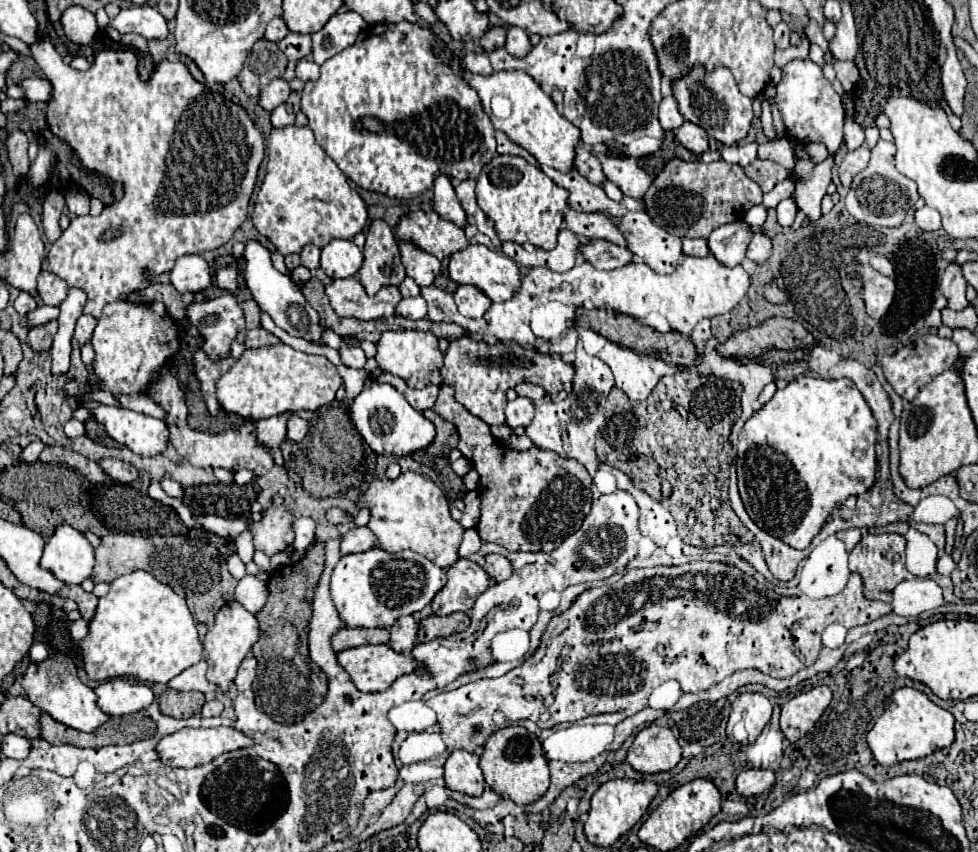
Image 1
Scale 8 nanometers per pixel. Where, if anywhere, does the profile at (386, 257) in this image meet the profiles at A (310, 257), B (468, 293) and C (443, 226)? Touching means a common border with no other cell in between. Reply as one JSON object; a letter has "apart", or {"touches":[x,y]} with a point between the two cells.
{"A":"apart","B":"apart","C":{"touches":[395,234]}}

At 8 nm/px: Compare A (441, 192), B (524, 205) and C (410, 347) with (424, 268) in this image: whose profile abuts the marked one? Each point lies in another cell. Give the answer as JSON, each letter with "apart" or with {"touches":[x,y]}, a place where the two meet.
{"A":"apart","B":"apart","C":"apart"}

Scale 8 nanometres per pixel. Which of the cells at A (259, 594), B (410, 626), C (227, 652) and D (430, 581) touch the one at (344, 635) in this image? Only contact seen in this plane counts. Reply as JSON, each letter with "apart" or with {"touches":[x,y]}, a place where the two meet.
{"A":"apart","B":{"touches":[389,637]},"C":"apart","D":{"touches":[366,628]}}

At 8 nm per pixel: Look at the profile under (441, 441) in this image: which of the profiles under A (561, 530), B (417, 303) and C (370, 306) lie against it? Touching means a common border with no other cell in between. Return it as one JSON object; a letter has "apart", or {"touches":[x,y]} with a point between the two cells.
{"A":{"touches":[450,422]},"B":"apart","C":"apart"}

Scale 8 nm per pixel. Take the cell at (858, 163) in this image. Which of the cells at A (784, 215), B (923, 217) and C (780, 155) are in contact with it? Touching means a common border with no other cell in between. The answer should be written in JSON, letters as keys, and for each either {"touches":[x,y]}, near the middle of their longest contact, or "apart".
{"A":"apart","B":"apart","C":"apart"}

